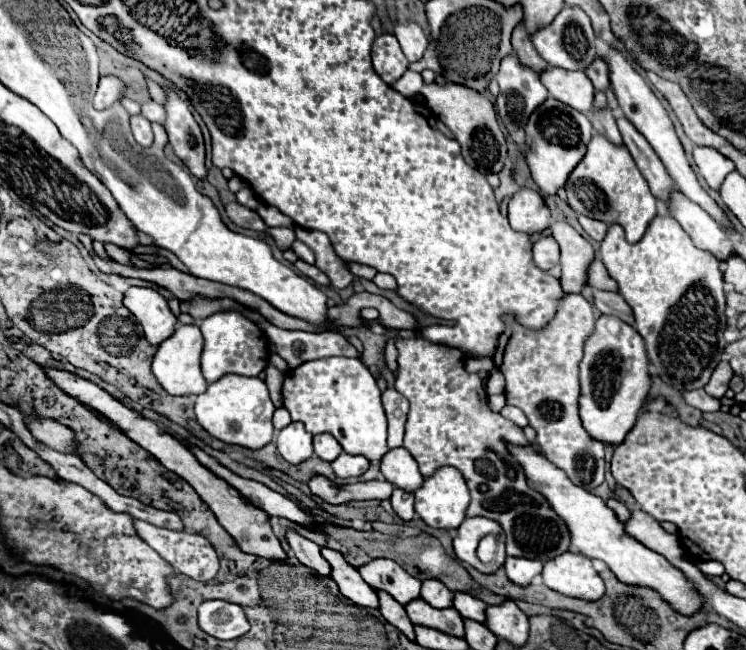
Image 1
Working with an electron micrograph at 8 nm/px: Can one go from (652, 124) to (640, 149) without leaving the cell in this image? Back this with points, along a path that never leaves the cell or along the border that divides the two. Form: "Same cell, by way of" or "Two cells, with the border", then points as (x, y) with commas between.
Two cells, with the border (626, 117), (629, 118), (629, 121), (635, 125), (639, 133), (642, 133), (643, 137), (651, 144), (663, 165)

